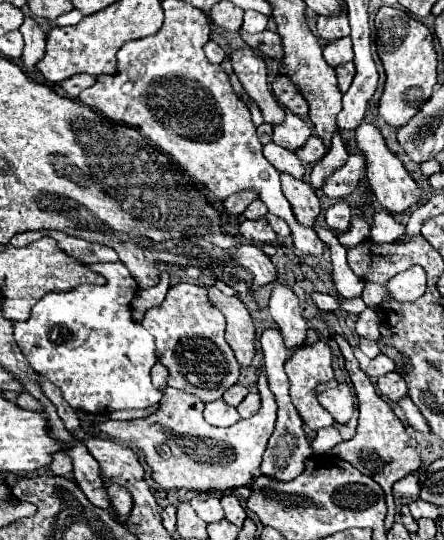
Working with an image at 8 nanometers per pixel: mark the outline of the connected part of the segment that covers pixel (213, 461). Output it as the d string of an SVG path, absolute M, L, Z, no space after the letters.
M156 363L152 367L152 383L164 385L164 397L156 413L134 421L106 421L94 425L122 445L132 445L146 455L146 463L152 467L152 479L162 487L186 487L194 491L228 491L248 485L260 463L268 439L274 431L276 401L268 389L266 375L258 371L258 391L262 399L260 411L250 419L240 419L232 427L214 427L202 419L202 401L190 393L172 389L166 385L168 371Z

